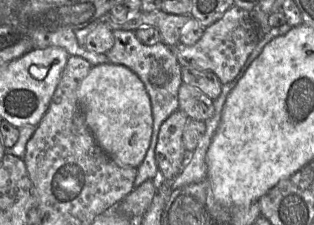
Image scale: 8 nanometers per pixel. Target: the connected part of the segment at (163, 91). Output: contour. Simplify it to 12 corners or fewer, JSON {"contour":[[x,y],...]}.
{"contour":[[113,30],[109,62],[144,83],[152,135],[134,186],[158,172],[161,125],[179,110],[182,66],[163,42],[145,45],[132,30]]}

